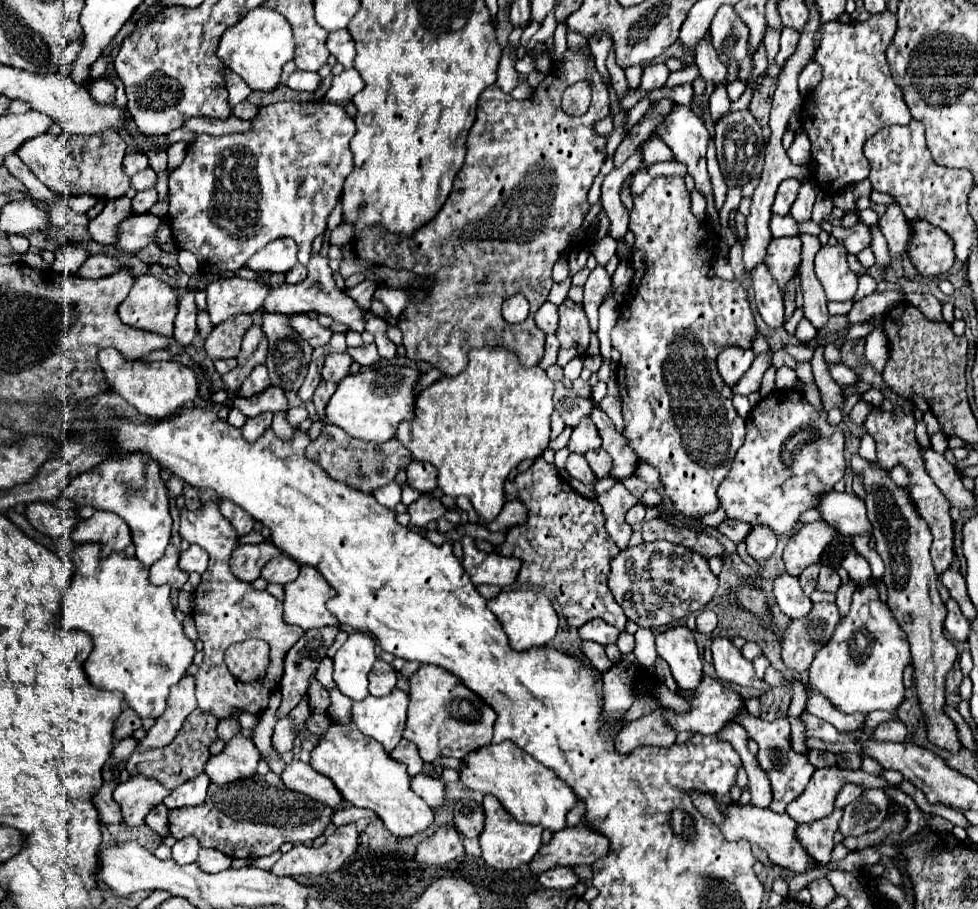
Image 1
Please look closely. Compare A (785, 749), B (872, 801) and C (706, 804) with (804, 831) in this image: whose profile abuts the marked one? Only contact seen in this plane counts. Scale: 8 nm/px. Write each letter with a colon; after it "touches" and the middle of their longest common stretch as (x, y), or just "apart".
A: apart
B: touches (840, 819)
C: touches (802, 844)

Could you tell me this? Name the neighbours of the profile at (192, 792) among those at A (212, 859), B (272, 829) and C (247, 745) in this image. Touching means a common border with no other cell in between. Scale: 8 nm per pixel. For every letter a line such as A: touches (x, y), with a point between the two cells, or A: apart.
A: apart
B: touches (194, 805)
C: touches (207, 777)

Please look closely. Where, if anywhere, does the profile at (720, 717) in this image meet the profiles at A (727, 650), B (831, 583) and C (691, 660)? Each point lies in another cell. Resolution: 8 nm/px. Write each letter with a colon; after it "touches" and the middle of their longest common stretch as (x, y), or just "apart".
A: touches (723, 682)
B: apart
C: touches (699, 683)

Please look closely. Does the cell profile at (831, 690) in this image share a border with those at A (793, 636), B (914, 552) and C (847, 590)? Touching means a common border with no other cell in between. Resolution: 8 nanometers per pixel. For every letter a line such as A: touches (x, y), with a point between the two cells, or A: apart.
A: touches (825, 644)
B: touches (901, 629)
C: touches (850, 602)

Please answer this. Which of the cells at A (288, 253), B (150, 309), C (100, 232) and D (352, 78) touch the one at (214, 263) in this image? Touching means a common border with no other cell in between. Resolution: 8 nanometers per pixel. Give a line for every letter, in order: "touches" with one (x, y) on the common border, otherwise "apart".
A: touches (272, 241)
B: apart
C: apart
D: touches (333, 102)

